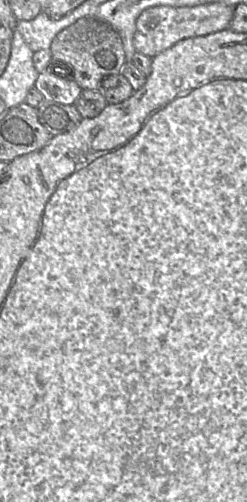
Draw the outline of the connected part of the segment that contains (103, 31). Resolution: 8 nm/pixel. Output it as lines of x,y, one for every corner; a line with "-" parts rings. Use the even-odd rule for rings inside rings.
85,16
78,19
72,25
66,27
54,38
50,51
54,60
65,62
61,71
64,73
64,66
69,71
70,77
74,72
74,80
83,90
100,90
102,81
105,77
118,74
122,67
127,63
123,42
120,34
107,22
96,16

